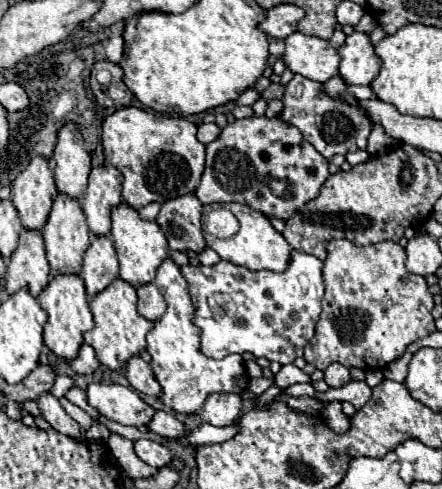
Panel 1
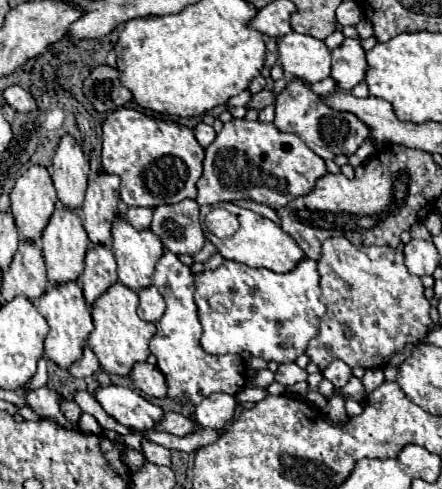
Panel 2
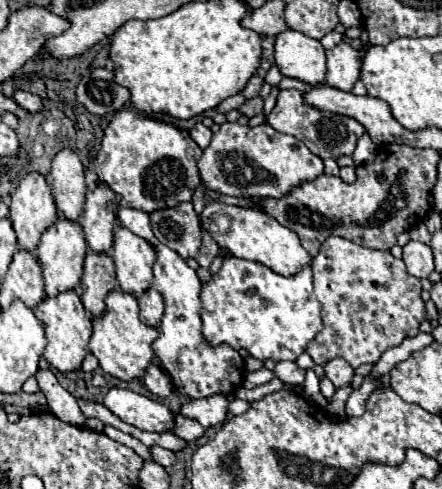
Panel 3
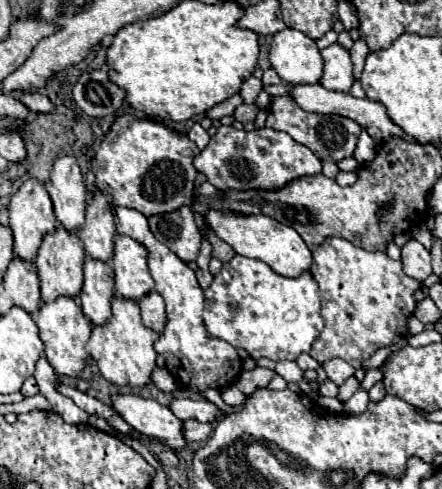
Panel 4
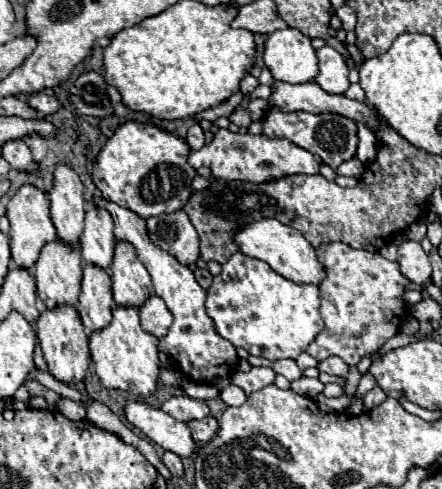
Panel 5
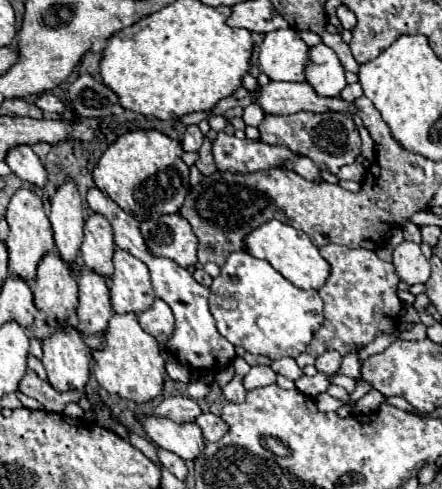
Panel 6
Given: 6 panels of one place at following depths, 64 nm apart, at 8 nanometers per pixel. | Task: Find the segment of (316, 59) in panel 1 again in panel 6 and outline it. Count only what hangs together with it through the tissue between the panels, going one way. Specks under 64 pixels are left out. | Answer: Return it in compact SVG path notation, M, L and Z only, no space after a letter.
M294 28L274 30L264 36L260 46L260 68L270 80L304 82L308 60L310 46Z

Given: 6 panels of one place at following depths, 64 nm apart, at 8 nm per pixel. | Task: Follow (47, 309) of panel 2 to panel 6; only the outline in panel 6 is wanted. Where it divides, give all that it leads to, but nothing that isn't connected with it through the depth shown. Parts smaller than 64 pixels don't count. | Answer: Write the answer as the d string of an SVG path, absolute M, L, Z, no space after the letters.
M48 322L48 326L54 328L54 332L42 340L42 350L44 350L44 358L42 364L48 372L48 382L52 384L54 390L64 392L64 390L82 390L88 382L90 376L90 348L84 344L82 332L74 326L70 326L68 322Z

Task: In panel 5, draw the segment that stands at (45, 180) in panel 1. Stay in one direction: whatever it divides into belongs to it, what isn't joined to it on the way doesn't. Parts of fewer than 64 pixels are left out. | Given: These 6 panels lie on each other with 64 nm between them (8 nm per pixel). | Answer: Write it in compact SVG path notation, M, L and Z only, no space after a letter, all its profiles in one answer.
M26 184L10 198L6 216L10 220L12 262L16 266L22 266L22 268L32 268L38 260L38 254L40 254L42 246L48 240L56 240L56 228L54 228L52 218L50 218L50 200L46 198L46 194L40 188L32 186L32 184Z

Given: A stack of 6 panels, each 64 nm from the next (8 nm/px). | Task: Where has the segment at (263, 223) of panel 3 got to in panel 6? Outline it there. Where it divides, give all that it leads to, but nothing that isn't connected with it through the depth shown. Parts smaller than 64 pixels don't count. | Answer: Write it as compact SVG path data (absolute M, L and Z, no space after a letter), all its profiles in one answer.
M270 220L270 222L260 224L244 238L244 242L246 242L246 250L250 256L260 258L260 260L268 260L274 270L278 270L286 280L290 280L298 288L318 290L324 286L324 282L330 274L328 262L318 254L318 248L310 242L310 238L304 232L300 232L288 224L282 224L278 220Z

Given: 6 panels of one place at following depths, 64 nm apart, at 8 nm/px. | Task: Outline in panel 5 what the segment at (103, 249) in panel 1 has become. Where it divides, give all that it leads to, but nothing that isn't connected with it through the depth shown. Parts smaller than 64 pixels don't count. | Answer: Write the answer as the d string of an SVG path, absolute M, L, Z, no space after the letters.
M86 264L82 276L80 306L76 308L86 330L94 332L108 326L112 320L112 306L114 300L110 274L96 264Z

